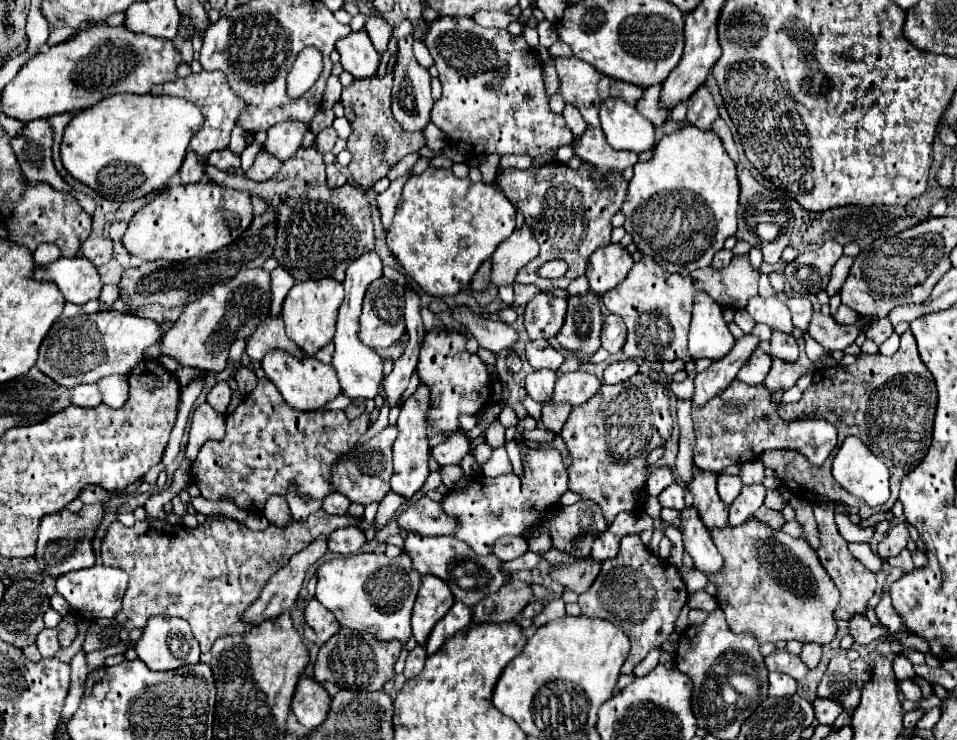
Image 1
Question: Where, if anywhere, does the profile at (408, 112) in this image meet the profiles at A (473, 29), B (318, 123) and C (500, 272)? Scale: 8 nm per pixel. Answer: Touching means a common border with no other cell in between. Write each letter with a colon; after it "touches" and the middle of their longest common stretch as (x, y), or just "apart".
A: touches (430, 112)
B: apart
C: apart

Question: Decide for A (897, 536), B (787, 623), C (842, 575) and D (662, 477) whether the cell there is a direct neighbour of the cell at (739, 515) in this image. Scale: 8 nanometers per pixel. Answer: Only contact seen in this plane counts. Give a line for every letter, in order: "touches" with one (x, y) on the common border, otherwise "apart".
A: apart
B: touches (742, 523)
C: apart
D: apart

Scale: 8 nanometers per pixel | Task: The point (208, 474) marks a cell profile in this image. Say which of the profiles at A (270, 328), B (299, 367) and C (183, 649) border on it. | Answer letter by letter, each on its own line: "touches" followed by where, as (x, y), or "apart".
A: apart
B: touches (286, 403)
C: apart

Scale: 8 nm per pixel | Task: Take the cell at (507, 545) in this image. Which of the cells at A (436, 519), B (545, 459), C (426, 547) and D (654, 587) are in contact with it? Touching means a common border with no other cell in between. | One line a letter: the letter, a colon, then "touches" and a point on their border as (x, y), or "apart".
A: apart
B: touches (504, 535)
C: touches (498, 557)
D: apart

